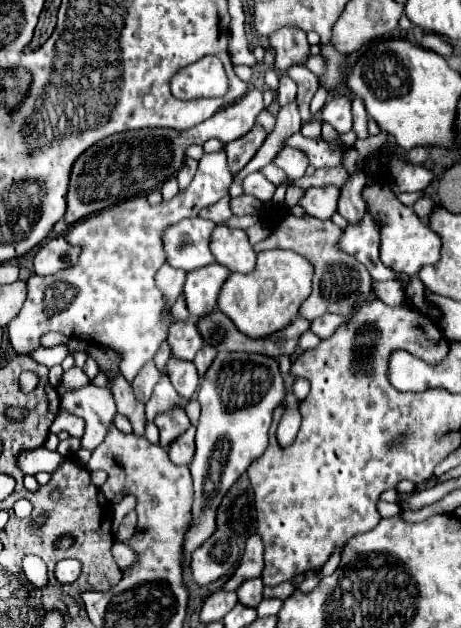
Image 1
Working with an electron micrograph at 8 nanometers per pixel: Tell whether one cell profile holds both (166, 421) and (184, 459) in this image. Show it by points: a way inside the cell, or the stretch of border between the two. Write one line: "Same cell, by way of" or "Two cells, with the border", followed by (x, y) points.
Two cells, with the border (166, 448), (168, 448), (173, 441), (178, 440), (178, 438), (182, 436), (182, 434), (186, 432), (186, 430), (191, 425)

